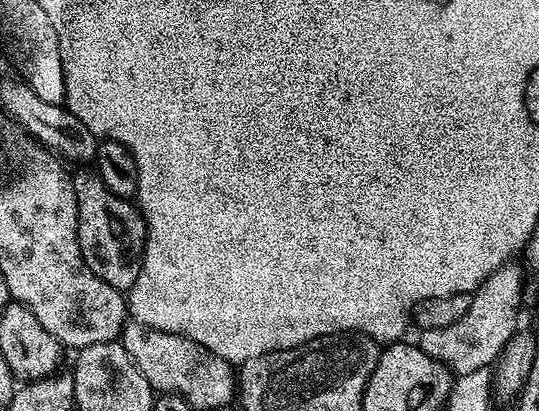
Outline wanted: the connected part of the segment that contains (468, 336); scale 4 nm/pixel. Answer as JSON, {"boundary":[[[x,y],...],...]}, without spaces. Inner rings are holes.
{"boundary":[[[518,263],[501,265],[496,272],[475,289],[468,311],[456,323],[439,329],[423,329],[416,344],[432,359],[444,363],[454,375],[468,375],[468,371],[490,369],[497,362],[502,348],[514,337],[518,325],[518,308],[522,305],[522,269]]]}

